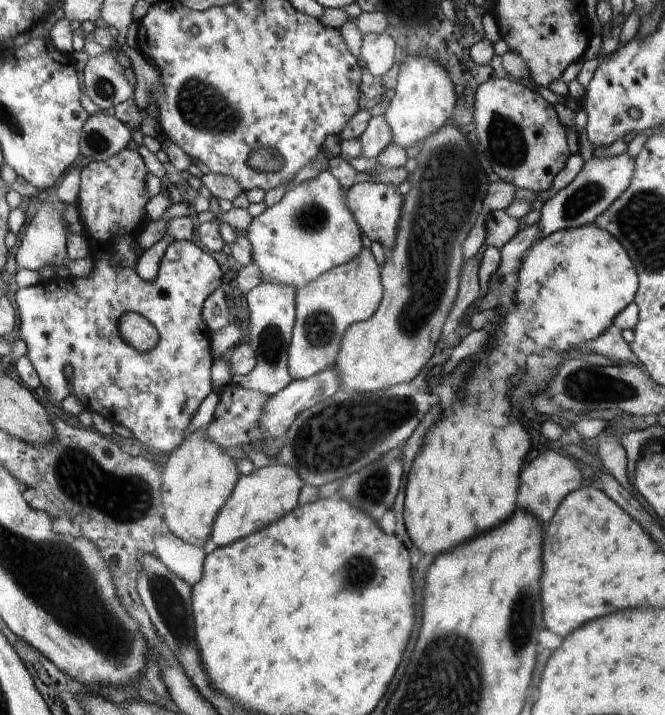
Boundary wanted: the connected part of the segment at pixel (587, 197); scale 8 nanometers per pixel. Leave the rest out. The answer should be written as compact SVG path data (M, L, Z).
M628 152L613 157L592 156L584 163L572 182L543 204L538 222L542 237L562 229L594 223L594 220L630 186L634 170L636 170L636 160Z

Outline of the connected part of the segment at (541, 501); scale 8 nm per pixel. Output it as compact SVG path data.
M550 450L540 454L520 472L520 490L518 490L518 500L516 500L518 502L517 508L526 510L532 516L540 518L540 522L544 522L546 526L566 495L587 483L582 474L581 464L575 465L572 458L569 459L560 452Z

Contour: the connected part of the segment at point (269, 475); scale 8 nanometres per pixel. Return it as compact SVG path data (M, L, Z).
M275 459L268 466L257 468L246 476L239 475L233 491L216 516L209 536L210 542L214 542L216 548L228 546L284 518L284 514L292 512L299 505L300 489L303 485L296 470L292 470L290 466L278 464Z

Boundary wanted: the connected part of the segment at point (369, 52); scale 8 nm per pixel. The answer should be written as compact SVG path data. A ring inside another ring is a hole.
M388 32L366 34L362 39L361 59L372 76L382 76L395 63L396 41Z

